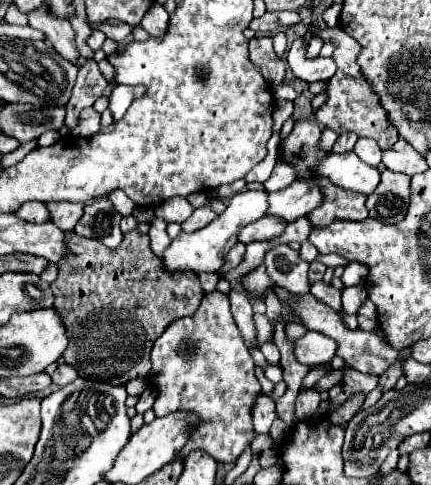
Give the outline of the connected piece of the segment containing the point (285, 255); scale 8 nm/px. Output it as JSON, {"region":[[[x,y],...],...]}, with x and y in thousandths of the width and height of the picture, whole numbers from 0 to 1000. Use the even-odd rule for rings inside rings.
{"region":[[[638,503],[619,515],[610,544],[619,553],[624,573],[684,606],[712,606],[717,581],[712,581],[712,557],[717,540],[708,540],[689,515],[680,515],[671,503]]]}

